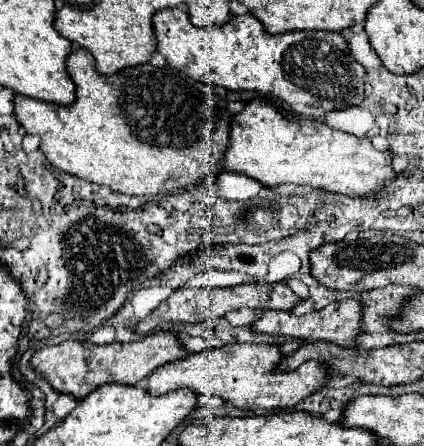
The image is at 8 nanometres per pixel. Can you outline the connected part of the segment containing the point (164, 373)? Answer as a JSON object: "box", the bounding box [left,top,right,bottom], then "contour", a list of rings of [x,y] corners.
{"box":[146,344,330,410],"contour":[[[226,344],[222,348],[202,350],[196,354],[188,354],[178,362],[156,368],[148,376],[146,392],[152,396],[160,396],[170,390],[188,388],[196,394],[220,396],[224,402],[242,410],[270,410],[292,408],[330,380],[324,364],[320,362],[306,362],[294,372],[272,372],[280,358],[282,354],[276,350],[276,346],[270,344]]]}

